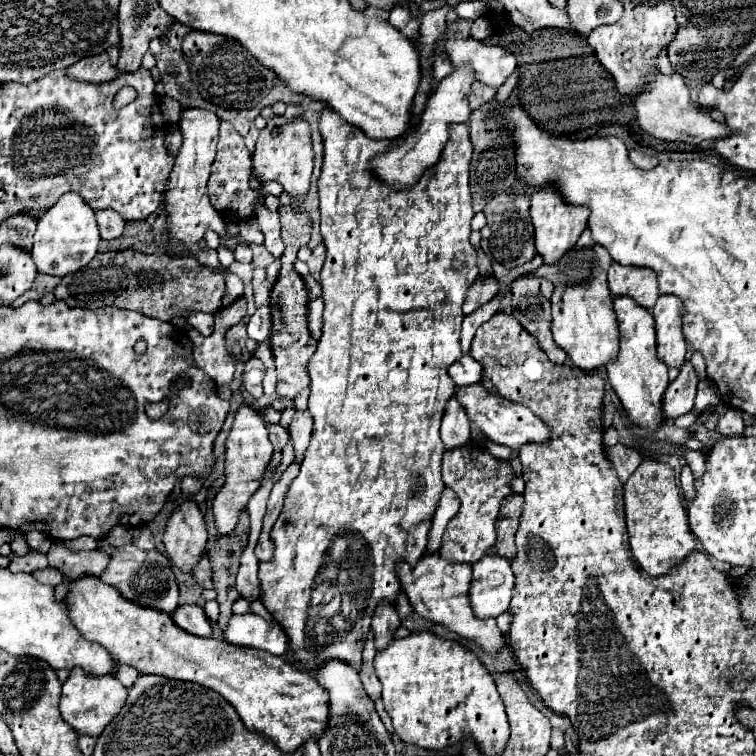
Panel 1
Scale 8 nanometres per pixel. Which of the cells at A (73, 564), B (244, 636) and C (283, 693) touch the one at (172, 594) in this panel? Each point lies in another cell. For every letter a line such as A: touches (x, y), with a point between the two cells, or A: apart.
A: touches (107, 566)
B: apart
C: touches (131, 600)

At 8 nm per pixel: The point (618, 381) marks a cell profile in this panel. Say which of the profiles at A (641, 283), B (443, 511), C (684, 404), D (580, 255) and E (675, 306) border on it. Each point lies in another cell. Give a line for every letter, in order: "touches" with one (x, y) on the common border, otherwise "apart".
A: touches (633, 300)
B: apart
C: touches (662, 399)
D: touches (618, 334)
E: touches (656, 340)

